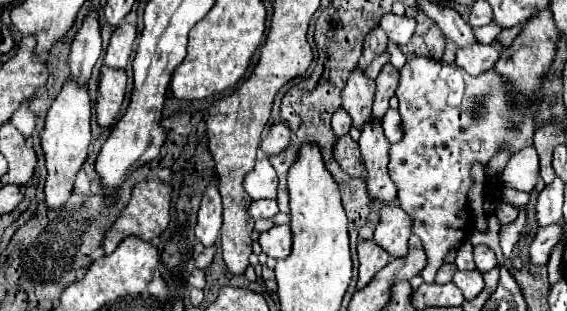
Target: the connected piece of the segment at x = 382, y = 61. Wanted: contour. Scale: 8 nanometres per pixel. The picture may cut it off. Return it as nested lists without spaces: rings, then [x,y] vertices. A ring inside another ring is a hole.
[[[385,50],[381,56],[377,56],[369,66],[367,66],[367,70],[365,70],[365,74],[369,76],[369,78],[377,78],[377,74],[381,72],[381,68],[385,66],[389,62],[389,52]]]

